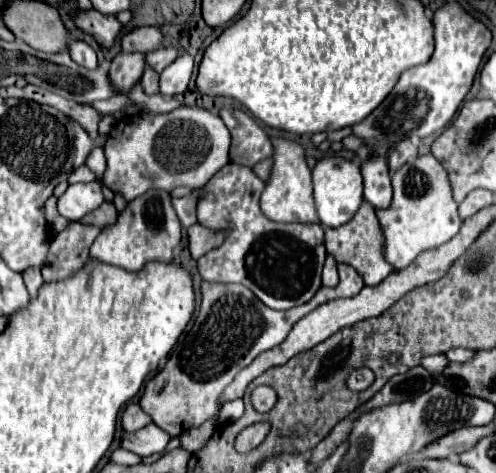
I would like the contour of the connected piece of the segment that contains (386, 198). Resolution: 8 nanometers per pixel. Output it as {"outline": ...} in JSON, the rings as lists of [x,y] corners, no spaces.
{"outline":[[[372,157],[372,161],[364,161],[362,177],[364,177],[364,197],[376,209],[386,209],[392,201],[392,185],[386,157]]]}

